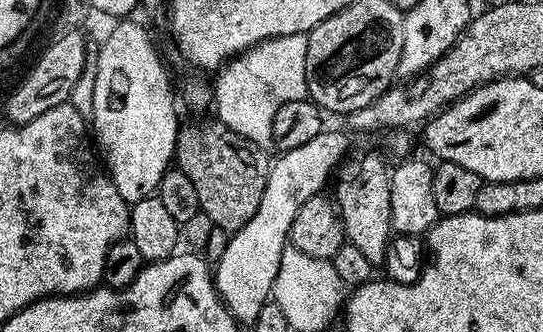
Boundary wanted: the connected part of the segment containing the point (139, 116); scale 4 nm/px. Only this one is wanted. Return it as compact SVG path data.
M122 19L115 25L103 39L94 65L92 137L120 199L133 203L157 194L160 179L175 160L180 118L174 110L176 89L170 86L149 31L134 19Z

